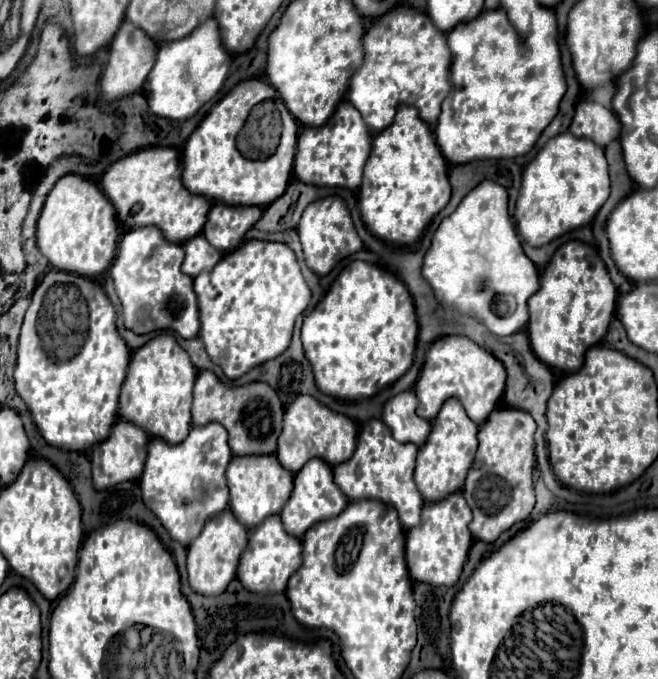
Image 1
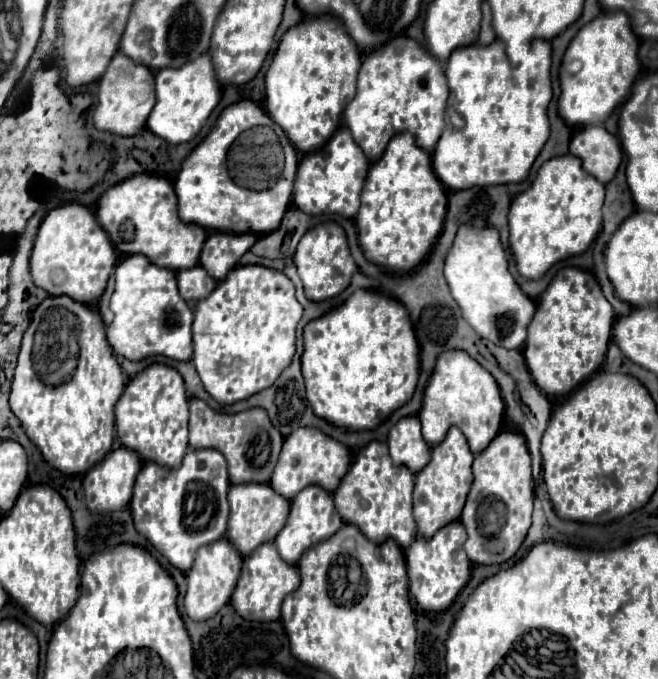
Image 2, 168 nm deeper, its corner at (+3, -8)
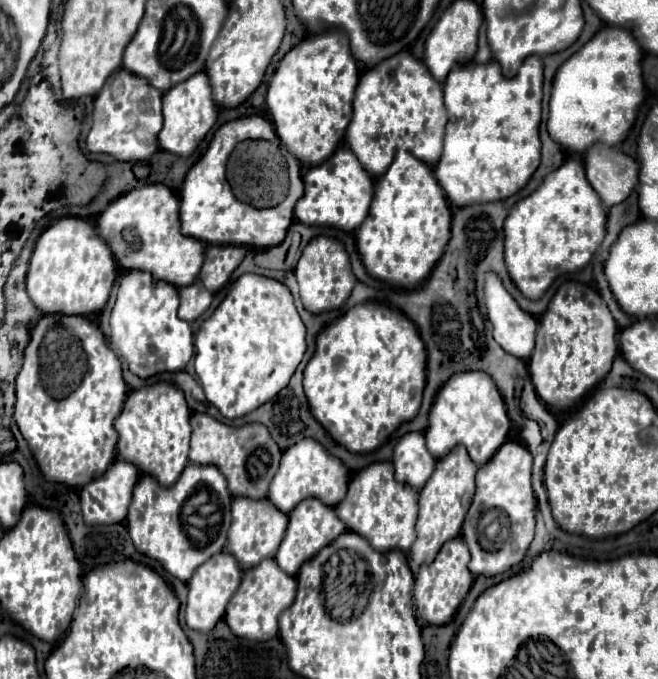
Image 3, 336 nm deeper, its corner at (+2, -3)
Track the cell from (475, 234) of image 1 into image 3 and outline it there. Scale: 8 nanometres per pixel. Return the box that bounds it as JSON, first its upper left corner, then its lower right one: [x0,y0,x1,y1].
[485,273,537,361]

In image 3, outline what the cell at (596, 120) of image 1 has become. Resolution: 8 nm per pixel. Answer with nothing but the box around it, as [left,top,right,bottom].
[585,145,639,207]

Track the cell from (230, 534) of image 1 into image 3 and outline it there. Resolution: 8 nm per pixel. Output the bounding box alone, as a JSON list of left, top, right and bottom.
[185,551,241,633]

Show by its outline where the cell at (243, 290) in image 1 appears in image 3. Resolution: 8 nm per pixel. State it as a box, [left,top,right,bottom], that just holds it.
[195,273,305,419]

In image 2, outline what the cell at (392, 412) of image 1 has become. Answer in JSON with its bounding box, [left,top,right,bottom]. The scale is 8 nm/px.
[388,416,430,472]

